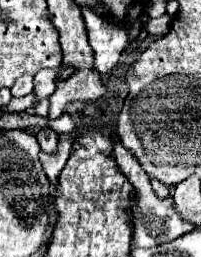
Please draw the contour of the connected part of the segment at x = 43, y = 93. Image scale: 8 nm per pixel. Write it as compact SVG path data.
M41 69L41 73L35 75L35 89L33 89L33 93L35 93L37 99L35 99L33 107L39 101L49 99L53 95L53 91L55 91L55 73L57 71L53 71L53 69Z

